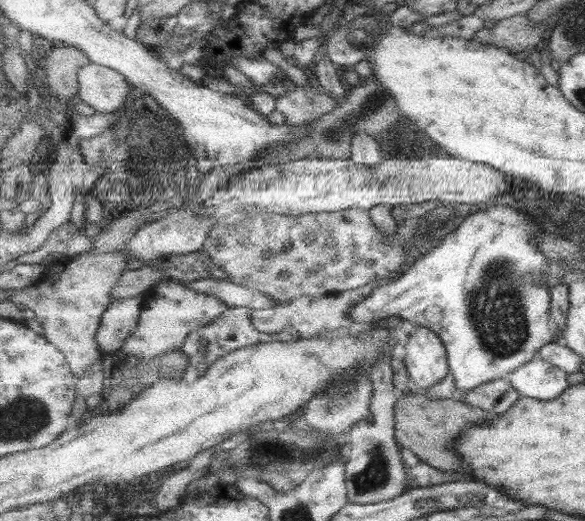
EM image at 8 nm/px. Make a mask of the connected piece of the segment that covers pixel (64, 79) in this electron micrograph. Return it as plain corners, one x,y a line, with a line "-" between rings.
59,45
51,51
47,66
41,66
45,85
53,96
68,103
80,91
79,69
90,65
92,61
77,47

